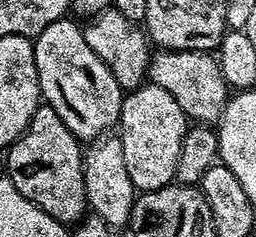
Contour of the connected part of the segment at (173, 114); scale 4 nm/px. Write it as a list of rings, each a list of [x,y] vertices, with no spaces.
[[[146,84],[122,97],[119,137],[134,191],[158,190],[176,179],[179,154],[183,152],[185,131],[190,125],[190,119],[186,118],[183,108],[179,108],[175,96],[164,88]]]

